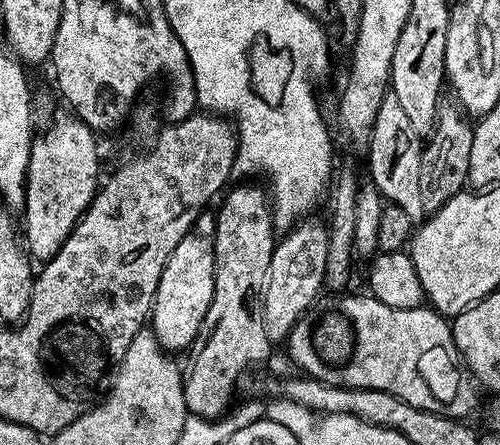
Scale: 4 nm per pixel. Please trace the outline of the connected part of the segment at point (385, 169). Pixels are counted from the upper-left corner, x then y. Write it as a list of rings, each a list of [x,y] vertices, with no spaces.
[[[389,91],[381,103],[381,111],[377,111],[371,140],[365,152],[367,152],[367,165],[371,168],[369,179],[379,189],[379,196],[384,202],[401,207],[401,211],[405,211],[405,215],[409,215],[413,223],[422,222],[425,214],[421,207],[418,185],[423,154],[421,134],[413,131],[413,123],[409,123],[401,103],[397,103],[397,95]]]

